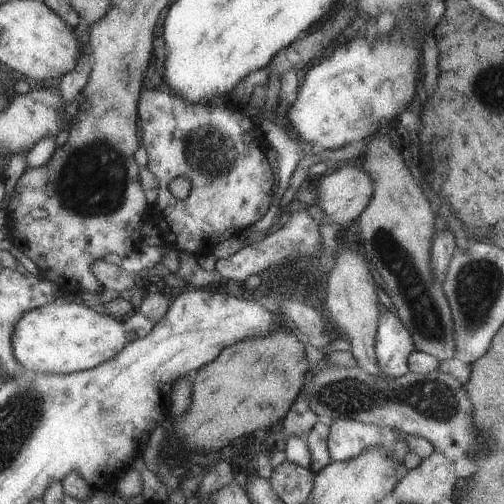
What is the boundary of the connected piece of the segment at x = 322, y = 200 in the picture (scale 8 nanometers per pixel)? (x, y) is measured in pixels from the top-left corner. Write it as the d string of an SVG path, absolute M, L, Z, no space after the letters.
M347 162L346 166L324 176L315 188L315 203L324 211L323 223L340 224L341 228L356 221L367 207L374 192L374 183L370 175L357 162Z

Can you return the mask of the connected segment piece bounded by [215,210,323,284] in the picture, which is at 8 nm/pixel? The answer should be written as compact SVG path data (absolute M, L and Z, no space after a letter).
M305 210L290 215L280 230L267 234L264 238L252 245L244 246L239 251L229 254L227 258L218 259L215 269L228 280L237 280L244 284L251 274L257 274L268 268L286 262L290 257L314 255L322 252L322 235L318 229L320 222L315 221Z

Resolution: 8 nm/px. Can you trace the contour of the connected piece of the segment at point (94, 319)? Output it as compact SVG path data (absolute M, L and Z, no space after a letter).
M62 300L44 305L22 315L15 324L12 337L15 358L24 369L41 373L66 373L85 371L114 358L128 343L124 321L108 312L97 312L82 303L64 303Z

